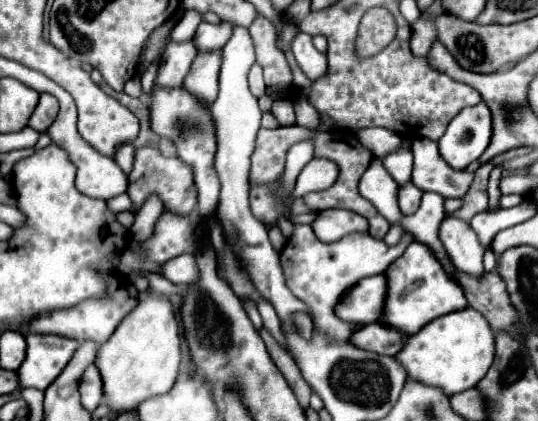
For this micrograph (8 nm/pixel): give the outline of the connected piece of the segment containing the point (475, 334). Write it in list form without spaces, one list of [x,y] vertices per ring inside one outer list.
[[[466,307],[438,317],[418,333],[410,335],[396,359],[406,367],[410,377],[416,377],[426,385],[440,387],[448,395],[456,395],[468,387],[476,387],[476,381],[480,381],[488,371],[488,365],[492,365],[494,351],[492,327],[484,321],[482,313]]]

